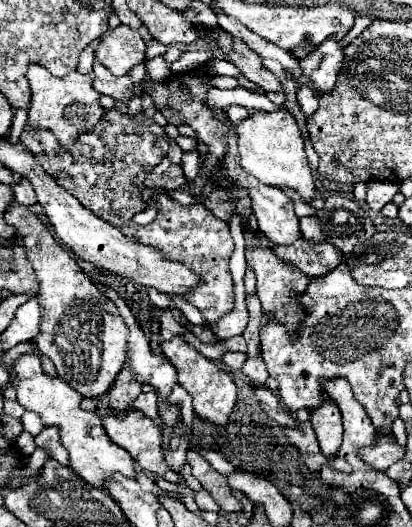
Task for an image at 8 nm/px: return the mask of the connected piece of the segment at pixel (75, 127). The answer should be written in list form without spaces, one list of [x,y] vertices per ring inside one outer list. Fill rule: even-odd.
[[[34,64],[28,68],[26,76],[30,82],[30,90],[32,90],[26,126],[28,128],[46,128],[54,132],[64,150],[69,150],[80,134],[92,130],[102,120],[106,110],[100,104],[100,92],[96,92],[92,86],[94,82],[92,72],[80,74],[74,70],[62,78],[56,78],[44,66]]]

